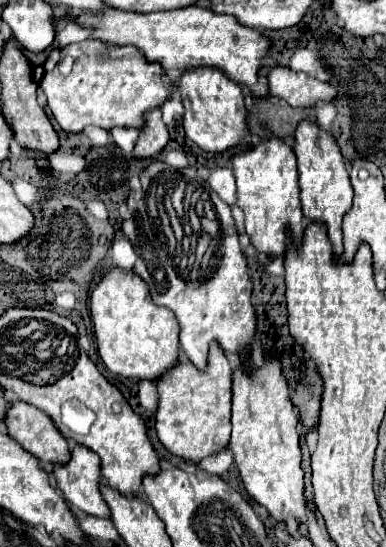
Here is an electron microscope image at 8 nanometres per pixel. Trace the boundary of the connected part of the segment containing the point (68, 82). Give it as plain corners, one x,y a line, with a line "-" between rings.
101,39
71,43
61,51
71,57
73,65
67,75
55,67
39,79
47,95
47,105
63,131
81,133
89,125
103,129
113,127
145,127
145,113
161,107
169,99
169,87
161,81
165,69
159,63
149,63
145,55
131,45
107,45

